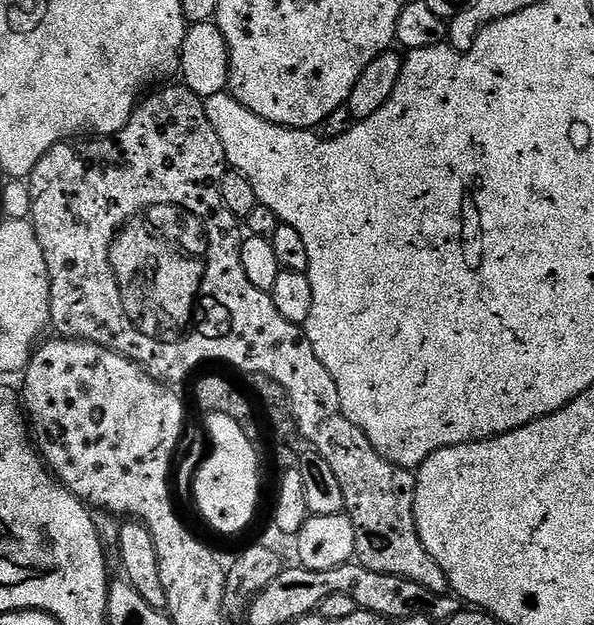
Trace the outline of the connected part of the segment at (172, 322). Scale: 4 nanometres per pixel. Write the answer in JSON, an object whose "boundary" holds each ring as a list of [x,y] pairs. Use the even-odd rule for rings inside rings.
{"boundary":[[[177,85],[170,86],[167,90],[152,95],[151,98],[143,97],[135,106],[134,115],[131,116],[129,124],[118,134],[95,137],[93,139],[95,142],[78,142],[79,140],[58,142],[40,159],[36,168],[30,173],[28,179],[30,188],[29,221],[34,224],[34,231],[38,237],[40,248],[44,252],[44,264],[48,268],[48,276],[50,277],[50,326],[53,329],[58,329],[55,331],[63,338],[78,338],[81,342],[95,342],[120,356],[134,359],[157,382],[163,384],[175,384],[174,382],[184,381],[201,362],[206,362],[209,358],[214,362],[227,362],[228,365],[243,370],[247,376],[255,374],[272,376],[272,380],[276,380],[276,384],[280,384],[284,388],[284,392],[288,392],[294,415],[298,421],[299,435],[305,441],[307,438],[311,442],[309,445],[325,460],[328,460],[329,467],[336,474],[346,501],[344,513],[352,520],[352,524],[356,528],[357,561],[361,562],[364,568],[372,568],[372,572],[384,572],[388,576],[400,576],[408,580],[416,580],[416,584],[424,584],[424,588],[428,588],[432,592],[437,594],[447,593],[450,590],[450,585],[444,576],[444,572],[440,572],[440,564],[436,564],[436,560],[432,560],[432,556],[428,556],[424,544],[420,544],[420,536],[416,528],[416,516],[414,515],[414,501],[416,500],[415,471],[405,470],[403,466],[397,466],[388,460],[384,460],[384,456],[380,456],[380,452],[376,452],[372,448],[368,436],[364,436],[364,432],[360,432],[360,428],[356,428],[356,424],[352,424],[352,420],[343,416],[336,380],[332,380],[328,368],[324,368],[324,364],[320,364],[320,360],[316,360],[316,352],[312,352],[312,344],[308,344],[305,329],[297,322],[284,320],[284,316],[280,316],[280,311],[276,309],[276,304],[272,304],[272,296],[269,292],[255,288],[248,281],[248,276],[244,276],[244,264],[240,264],[240,248],[242,247],[244,230],[238,217],[232,212],[228,212],[228,208],[218,191],[222,183],[222,176],[228,169],[224,156],[224,144],[220,144],[220,136],[216,136],[216,132],[208,120],[205,101],[198,98],[196,92],[192,92],[186,85]],[[134,210],[142,210],[142,214],[130,218],[133,216]],[[119,229],[123,232],[130,232],[130,234],[134,232],[134,244],[162,244],[162,278],[158,278],[162,284],[154,284],[154,292],[158,290],[160,296],[154,294],[152,298],[160,298],[162,308],[166,310],[164,320],[156,322],[164,328],[166,334],[160,334],[154,328],[156,326],[154,322],[152,322],[152,328],[148,326],[148,330],[136,328],[136,324],[132,324],[132,320],[124,312],[124,300],[120,296],[116,272],[112,272],[112,260],[110,259],[110,245],[112,240],[118,236]]]}

